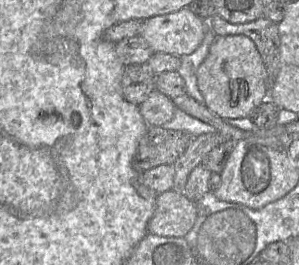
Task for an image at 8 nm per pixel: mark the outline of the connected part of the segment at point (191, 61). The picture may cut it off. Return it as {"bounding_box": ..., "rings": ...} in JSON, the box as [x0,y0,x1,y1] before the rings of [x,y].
{"bounding_box":[177,22,216,104],"rings":[[[206,22],[206,33],[203,41],[197,49],[191,54],[180,56],[181,64],[177,72],[185,81],[186,95],[193,98],[200,104],[205,104],[204,99],[197,86],[197,70],[202,61],[205,59],[209,52],[209,48],[215,39],[216,35],[210,29],[209,24]]]}

